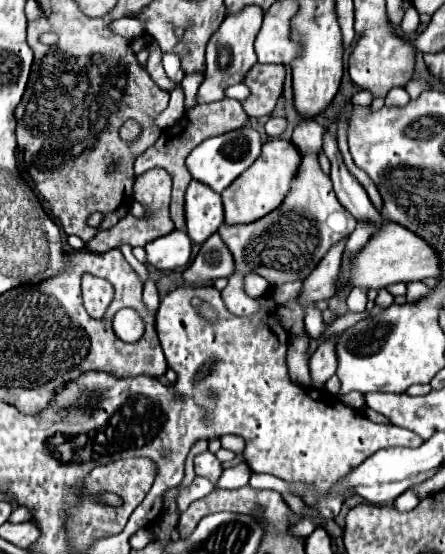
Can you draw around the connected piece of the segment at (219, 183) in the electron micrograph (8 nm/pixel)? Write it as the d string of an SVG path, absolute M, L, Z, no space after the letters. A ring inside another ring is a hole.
M244 125L242 129L234 129L228 131L224 135L218 137L210 137L206 141L202 141L186 159L186 167L192 173L194 179L206 183L208 187L212 187L214 191L222 193L236 177L240 177L260 155L262 151L262 137L256 129L252 129L250 125Z

